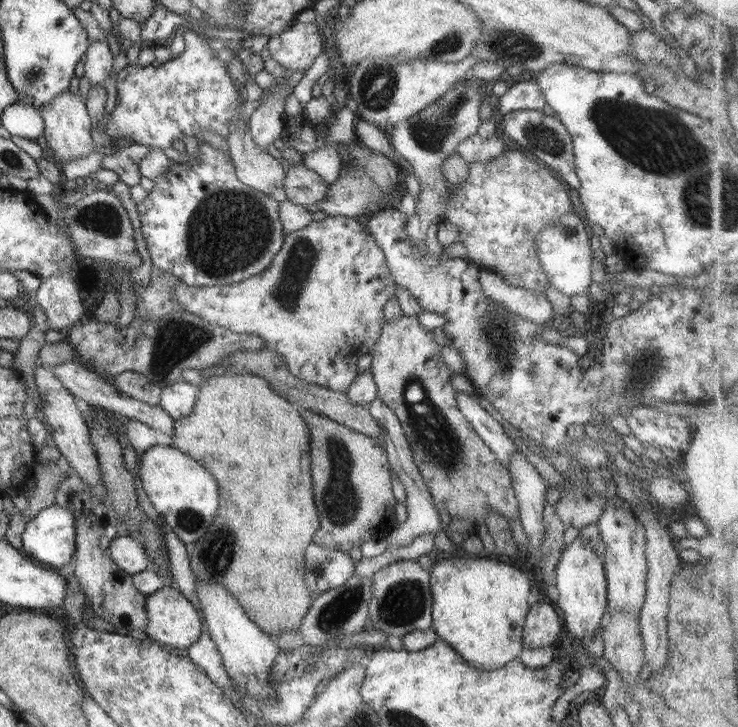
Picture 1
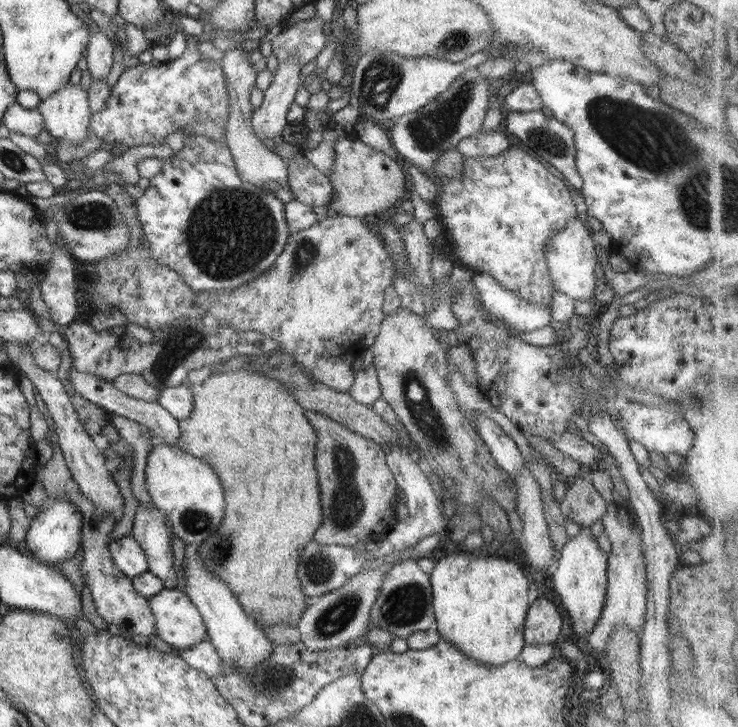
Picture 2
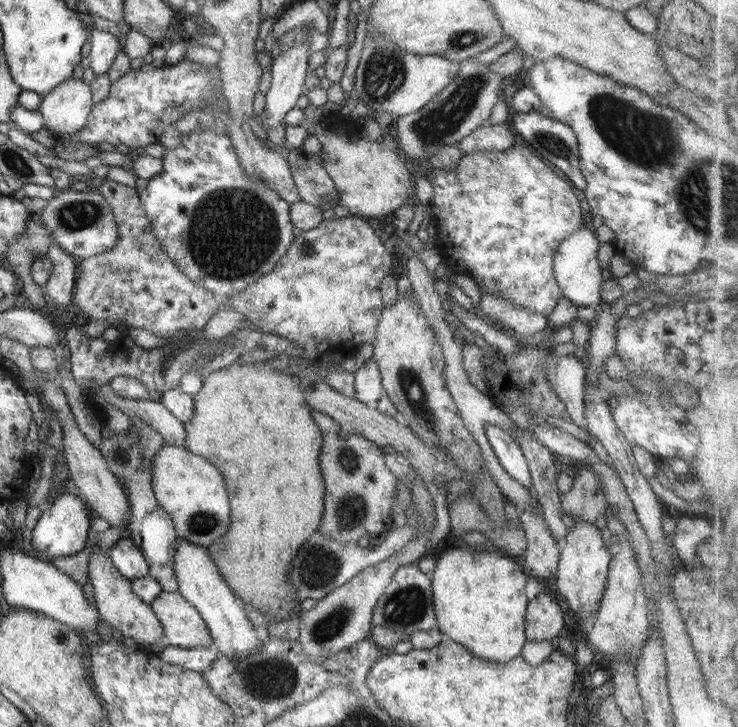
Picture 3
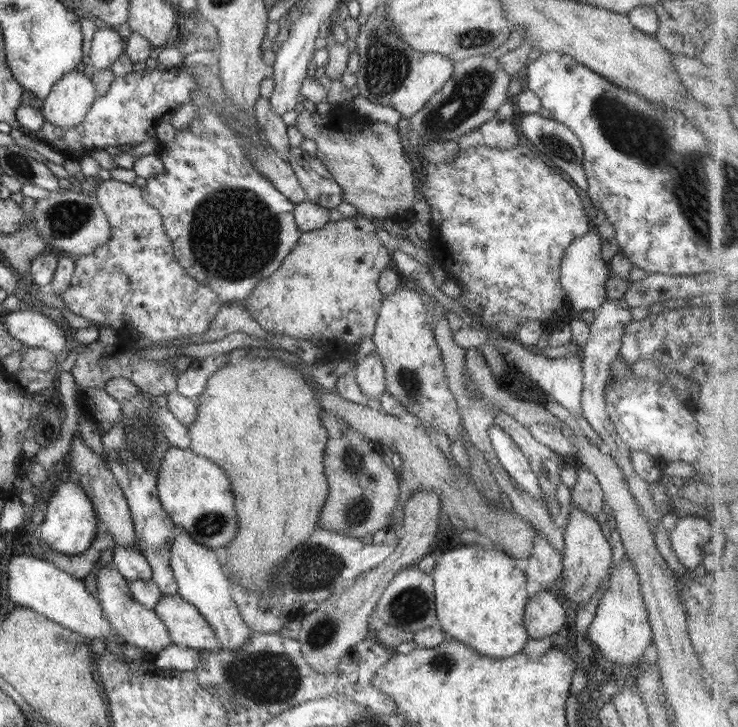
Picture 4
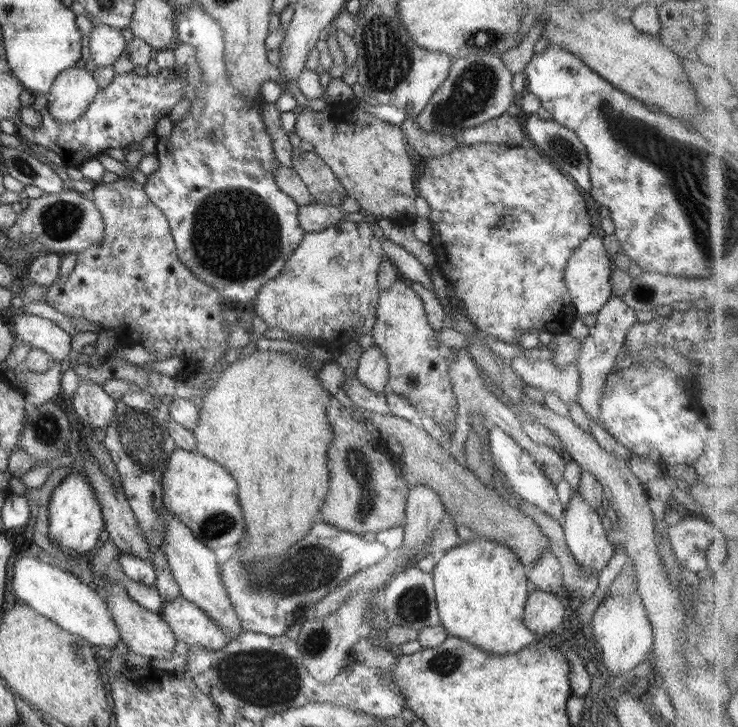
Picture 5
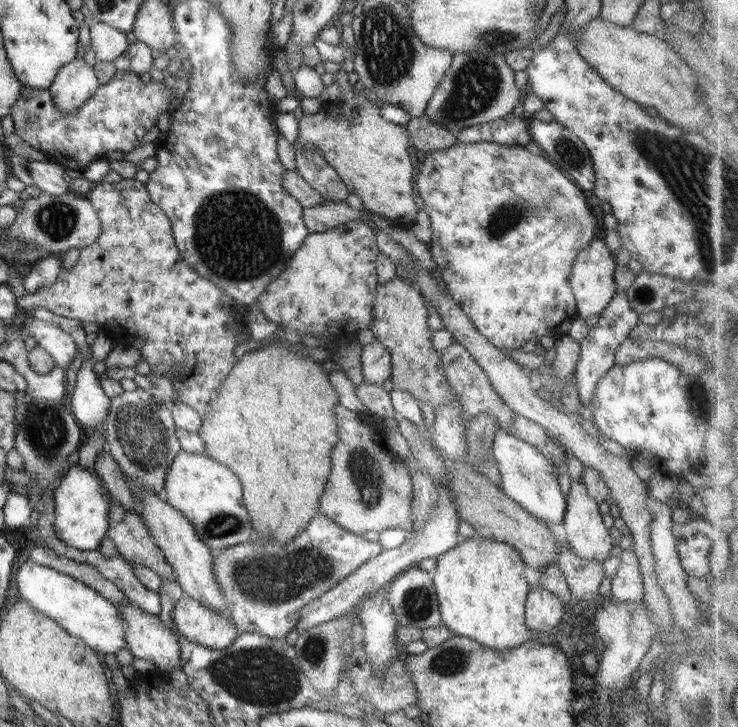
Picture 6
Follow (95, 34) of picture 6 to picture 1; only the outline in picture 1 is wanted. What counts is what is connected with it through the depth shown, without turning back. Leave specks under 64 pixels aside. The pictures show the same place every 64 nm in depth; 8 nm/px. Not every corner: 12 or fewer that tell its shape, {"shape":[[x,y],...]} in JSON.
{"shape":[[107,41],[90,43],[84,77],[102,86],[114,56]]}

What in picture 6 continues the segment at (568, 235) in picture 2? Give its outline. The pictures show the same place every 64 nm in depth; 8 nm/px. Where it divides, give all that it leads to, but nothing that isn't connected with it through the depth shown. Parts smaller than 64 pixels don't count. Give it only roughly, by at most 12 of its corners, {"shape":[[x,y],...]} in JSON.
{"shape":[[598,237],[576,255],[569,285],[578,317],[617,294],[615,253]]}

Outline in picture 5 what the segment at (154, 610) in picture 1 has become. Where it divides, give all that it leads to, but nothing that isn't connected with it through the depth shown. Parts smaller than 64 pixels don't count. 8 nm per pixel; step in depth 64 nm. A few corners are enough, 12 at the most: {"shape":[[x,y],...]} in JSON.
{"shape":[[182,596],[159,615],[180,646],[215,651],[230,642],[206,612]]}

